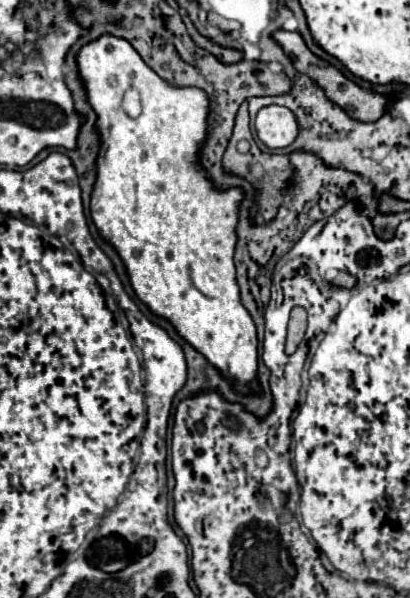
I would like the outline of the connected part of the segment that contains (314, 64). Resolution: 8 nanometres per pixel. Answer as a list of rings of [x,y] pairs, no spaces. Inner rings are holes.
[[[280,29],[280,31],[274,31],[274,33],[272,33],[272,39],[274,39],[274,41],[282,47],[282,51],[292,59],[296,71],[308,75],[308,77],[328,95],[328,99],[332,99],[332,103],[336,103],[338,107],[342,107],[342,109],[348,113],[348,117],[352,117],[352,119],[356,119],[356,121],[362,121],[362,123],[372,123],[372,121],[376,121],[376,119],[382,117],[388,99],[382,97],[382,95],[376,95],[376,93],[372,93],[372,91],[368,91],[368,89],[360,89],[354,81],[346,79],[334,65],[330,65],[330,63],[318,59],[314,53],[310,53],[310,51],[306,49],[302,37],[300,37],[296,31],[282,31],[282,29]]]

